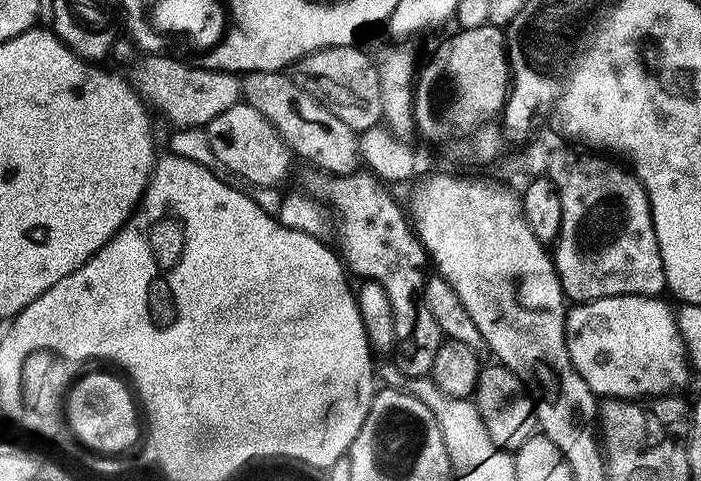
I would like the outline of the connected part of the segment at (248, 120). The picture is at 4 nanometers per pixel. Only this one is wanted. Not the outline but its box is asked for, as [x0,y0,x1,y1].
[206,102,294,184]

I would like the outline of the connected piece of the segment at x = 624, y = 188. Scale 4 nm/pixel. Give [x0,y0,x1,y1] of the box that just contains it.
[546,147,666,302]

